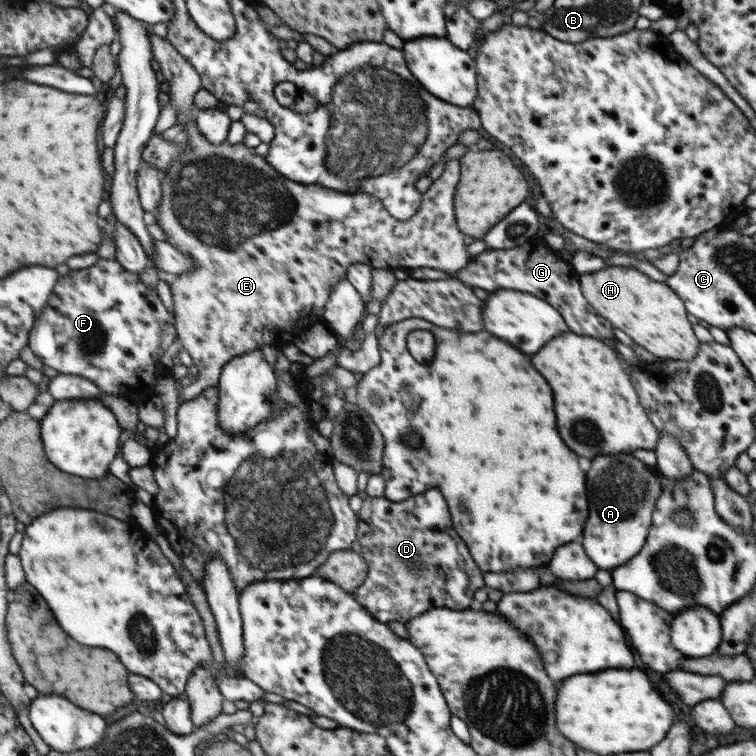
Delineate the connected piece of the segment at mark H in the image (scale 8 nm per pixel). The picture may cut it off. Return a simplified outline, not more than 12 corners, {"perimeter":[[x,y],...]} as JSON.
{"perimeter":[[636,268],[580,276],[586,300],[660,359],[700,342],[684,302]]}

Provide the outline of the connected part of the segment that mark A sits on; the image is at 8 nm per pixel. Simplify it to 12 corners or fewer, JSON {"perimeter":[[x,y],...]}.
{"perimeter":[[626,452],[592,460],[580,543],[598,569],[642,550],[662,475]]}

